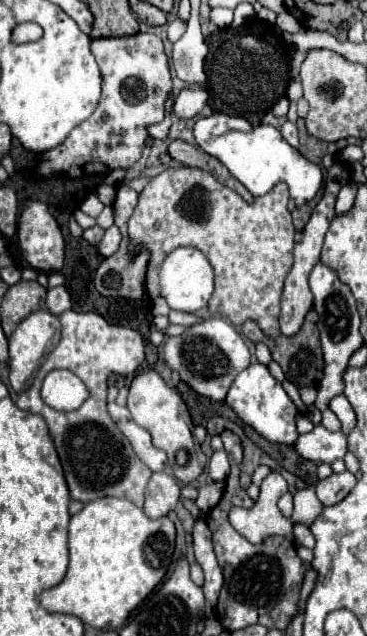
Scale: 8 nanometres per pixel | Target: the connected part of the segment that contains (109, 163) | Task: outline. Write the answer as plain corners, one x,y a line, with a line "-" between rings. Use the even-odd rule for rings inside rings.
135,33
129,37
113,37
113,39
93,39
91,53
99,63
103,77
103,93
95,113
77,125
71,135
59,147
43,153
43,161
37,167
41,175
49,175
53,171
65,171
71,177
79,177
83,173
109,173
113,169
127,169
141,159
147,131
145,127
151,123
161,123
165,117
165,101
171,93
171,75
169,61
163,49
161,37
153,33

